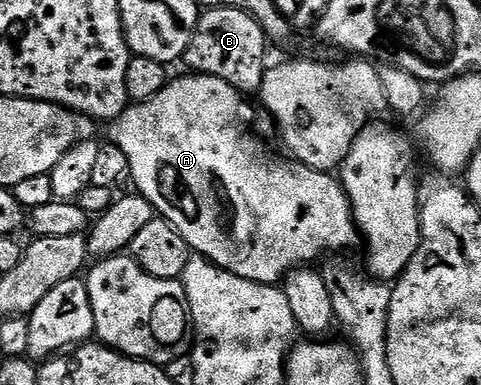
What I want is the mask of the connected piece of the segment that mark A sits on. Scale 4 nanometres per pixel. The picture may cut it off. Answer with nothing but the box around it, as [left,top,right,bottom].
[110,76,362,286]

